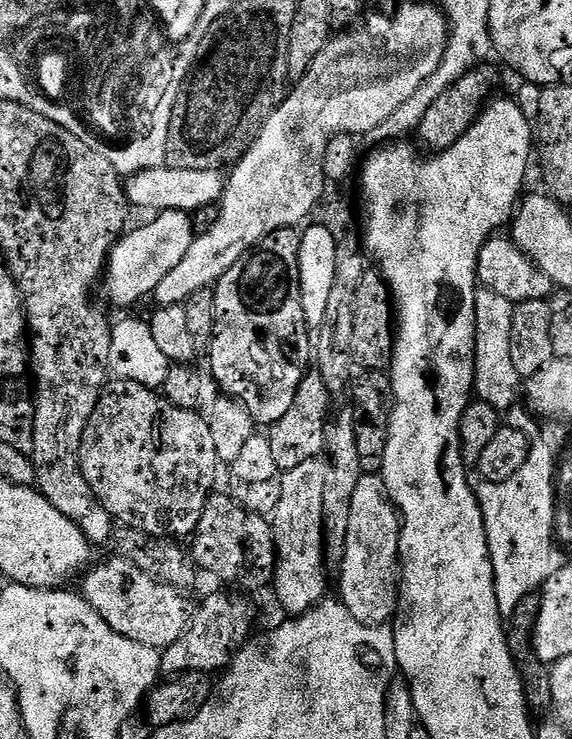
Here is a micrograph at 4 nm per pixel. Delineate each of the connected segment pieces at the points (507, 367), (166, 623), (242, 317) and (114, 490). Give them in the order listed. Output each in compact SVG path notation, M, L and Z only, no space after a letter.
M477 287L474 298L474 314L476 315L476 378L474 392L482 403L489 403L500 414L504 414L522 392L522 378L514 370L514 362L510 362L510 326L514 318L514 306L502 294L494 294L494 290Z
M115 559L108 560L105 564L97 563L83 577L82 595L85 602L101 616L106 626L110 626L110 630L114 630L122 638L130 638L130 642L157 650L169 648L174 642L178 642L178 638L182 638L182 634L188 629L190 619L190 607L184 601L185 593L169 584L152 580L150 574L142 574L142 570L138 570L138 566L134 566L129 560Z
M295 227L274 230L274 234L262 238L262 242L258 242L242 259L238 262L234 262L234 266L230 266L230 270L226 270L226 274L222 274L222 278L216 281L214 285L216 329L214 332L214 343L210 348L210 353L212 352L212 376L216 379L217 386L220 387L219 391L233 400L239 400L240 403L247 408L252 419L260 426L276 424L282 418L282 414L286 414L286 410L290 410L290 406L294 406L294 394L298 394L300 383L304 381L304 377L310 368L310 361L314 356L314 340L310 335L308 323L304 321L302 302L300 301L300 271L298 270L299 249L300 232L297 231Z
M113 379L101 388L94 414L90 414L82 434L80 473L113 521L161 538L188 538L195 532L204 503L213 491L212 475L218 467L214 434L207 419L197 412L172 406L153 389L129 380Z

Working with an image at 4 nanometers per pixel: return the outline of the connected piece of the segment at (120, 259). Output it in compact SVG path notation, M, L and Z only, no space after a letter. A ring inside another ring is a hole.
M162 212L153 215L149 224L129 231L116 241L116 247L108 258L106 265L106 284L108 280L108 296L124 308L127 304L136 304L143 296L151 297L155 293L158 282L186 258L186 250L190 250L194 239L192 216L186 212Z

